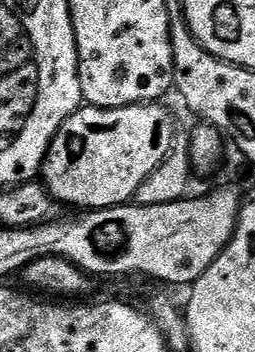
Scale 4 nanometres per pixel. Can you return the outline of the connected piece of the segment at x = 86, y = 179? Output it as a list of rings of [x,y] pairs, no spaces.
[[[159,101],[142,102],[135,106],[119,106],[113,110],[97,106],[81,105],[79,110],[68,117],[58,128],[54,140],[44,157],[42,182],[53,199],[59,203],[70,202],[85,211],[105,210],[111,206],[123,206],[136,197],[138,188],[158,170],[159,166],[172,154],[176,126],[172,114]]]

